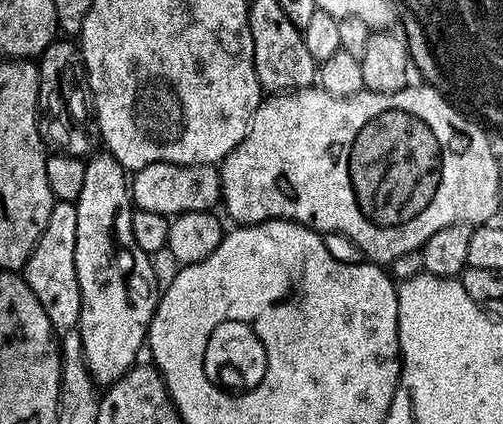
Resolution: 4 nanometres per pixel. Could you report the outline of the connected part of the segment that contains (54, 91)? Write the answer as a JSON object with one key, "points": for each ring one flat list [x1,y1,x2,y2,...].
{"points":[[62,37,50,43,37,60,38,133,51,152,86,157,92,151,90,135,86,132,86,126,92,123,92,111,88,106,86,62,81,46,69,41,69,38]]}

